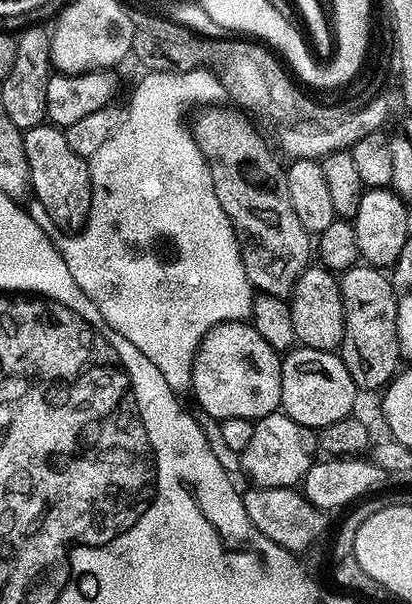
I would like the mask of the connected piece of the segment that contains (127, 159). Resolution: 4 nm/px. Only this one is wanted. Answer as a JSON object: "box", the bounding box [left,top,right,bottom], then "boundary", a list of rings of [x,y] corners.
{"box":[27,67,254,391],"boundary":[[[208,67],[185,73],[145,72],[143,76],[144,78],[137,83],[136,90],[133,91],[132,98],[128,101],[128,114],[124,118],[119,118],[118,124],[106,139],[106,143],[102,143],[102,147],[98,147],[98,151],[94,151],[94,155],[90,158],[92,202],[88,222],[84,224],[84,228],[71,235],[65,233],[52,221],[45,219],[42,203],[37,200],[33,200],[32,205],[27,206],[27,211],[33,219],[40,222],[42,231],[46,231],[46,235],[62,255],[70,275],[74,275],[74,283],[78,283],[78,287],[82,287],[84,294],[96,304],[98,311],[102,311],[102,319],[106,319],[106,323],[110,327],[114,327],[114,331],[118,331],[118,335],[122,335],[122,339],[130,339],[130,343],[134,343],[134,347],[138,347],[138,351],[142,351],[142,355],[146,355],[146,359],[150,359],[150,363],[154,363],[154,367],[158,367],[158,371],[162,371],[162,376],[166,378],[166,383],[170,383],[172,389],[188,391],[192,387],[192,364],[204,334],[209,333],[221,321],[248,321],[252,315],[254,290],[246,275],[236,228],[230,223],[226,211],[222,211],[222,203],[218,203],[218,195],[214,195],[214,179],[210,175],[208,163],[203,157],[202,151],[199,150],[192,137],[191,128],[186,121],[184,125],[184,105],[190,104],[191,101],[204,101],[207,97],[223,98],[225,96],[220,80]]]}

